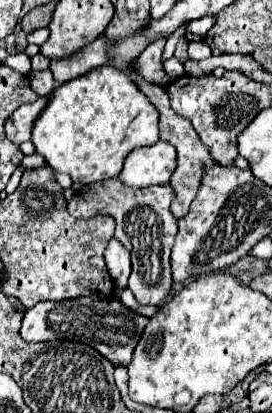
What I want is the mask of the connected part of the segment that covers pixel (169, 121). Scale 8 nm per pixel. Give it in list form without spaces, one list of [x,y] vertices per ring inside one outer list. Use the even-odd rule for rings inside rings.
[[[132,69],[132,79],[134,79],[134,83],[138,85],[138,89],[152,101],[152,105],[154,105],[154,107],[158,109],[158,113],[160,113],[160,139],[172,143],[172,145],[178,149],[178,167],[176,167],[174,175],[170,177],[170,185],[172,185],[172,189],[174,189],[174,193],[176,193],[176,197],[174,197],[170,209],[172,209],[172,215],[174,215],[176,219],[182,219],[182,217],[186,215],[186,211],[188,211],[192,199],[196,197],[196,191],[198,191],[198,185],[200,185],[200,177],[202,177],[202,165],[216,165],[216,161],[210,157],[208,149],[206,149],[206,147],[202,145],[202,141],[198,139],[198,133],[196,133],[194,127],[190,125],[190,121],[184,119],[184,117],[180,117],[180,115],[176,115],[176,113],[172,111],[170,101],[168,101],[168,93],[166,93],[164,89],[156,87],[156,85],[152,85],[152,83],[146,83],[142,77],[138,77],[138,73],[136,73],[134,69]]]

